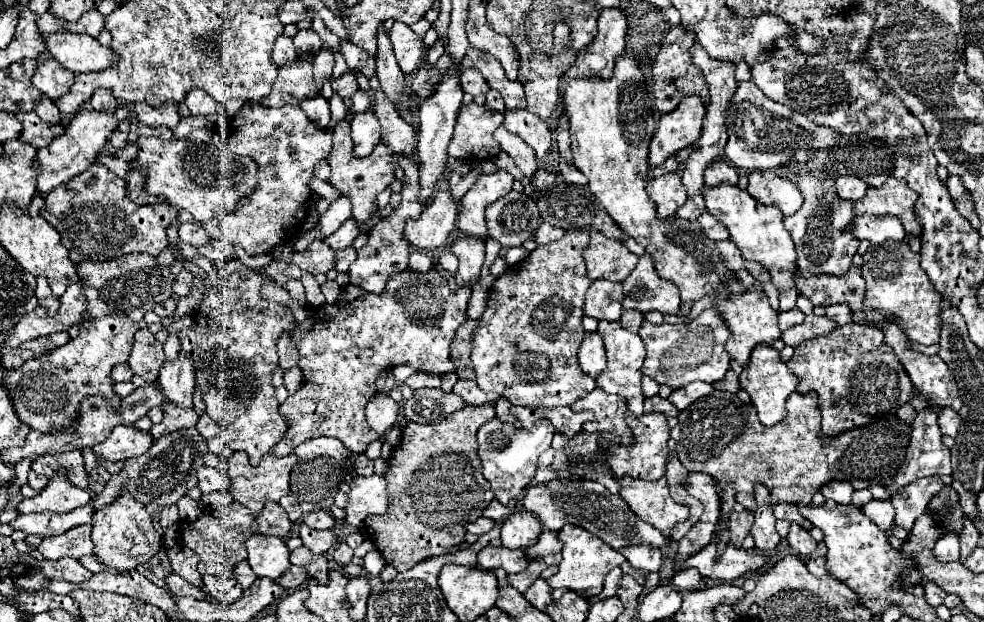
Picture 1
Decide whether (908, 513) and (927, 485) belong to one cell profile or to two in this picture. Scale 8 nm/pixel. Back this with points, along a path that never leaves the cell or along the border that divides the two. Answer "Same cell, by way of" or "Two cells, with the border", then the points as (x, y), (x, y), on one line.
Same cell, by way of (917, 499)

